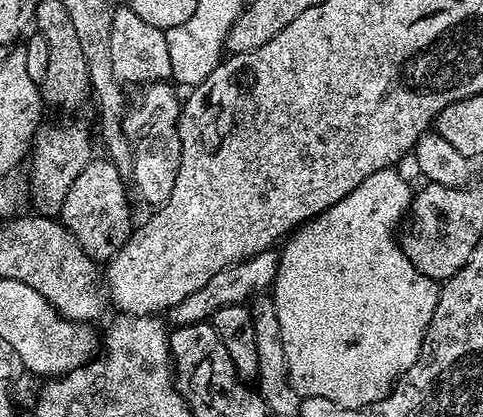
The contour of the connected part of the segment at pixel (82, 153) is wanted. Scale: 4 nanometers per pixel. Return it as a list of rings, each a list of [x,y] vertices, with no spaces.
[[[73,118],[70,122],[48,122],[39,126],[27,158],[29,198],[40,217],[57,218],[63,208],[63,200],[67,200],[67,192],[71,192],[71,184],[75,184],[79,172],[83,172],[95,157],[95,138],[93,134],[93,138],[89,135],[89,126],[81,118]]]

